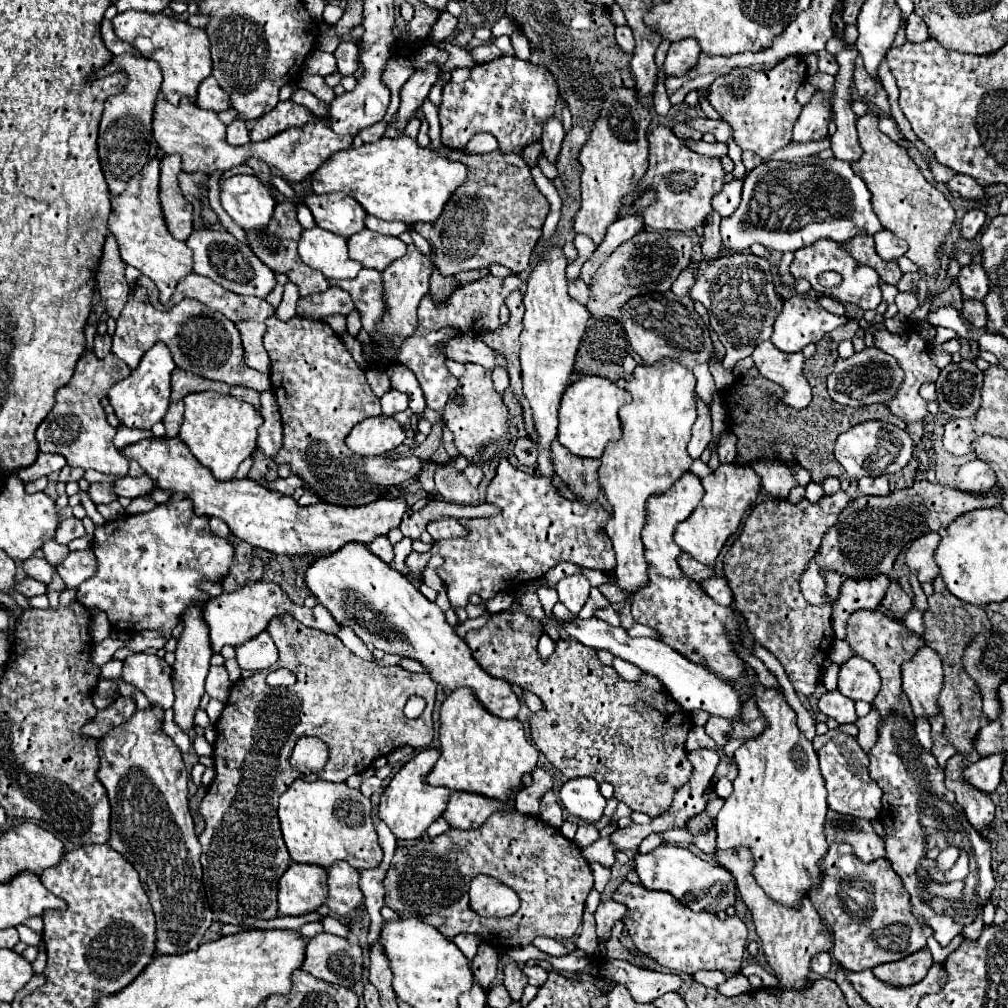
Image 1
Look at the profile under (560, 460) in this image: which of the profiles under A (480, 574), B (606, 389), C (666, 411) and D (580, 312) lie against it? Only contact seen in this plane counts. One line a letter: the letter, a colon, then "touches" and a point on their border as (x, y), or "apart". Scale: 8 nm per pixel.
A: touches (586, 501)
B: touches (575, 454)
C: touches (597, 472)
D: touches (550, 456)

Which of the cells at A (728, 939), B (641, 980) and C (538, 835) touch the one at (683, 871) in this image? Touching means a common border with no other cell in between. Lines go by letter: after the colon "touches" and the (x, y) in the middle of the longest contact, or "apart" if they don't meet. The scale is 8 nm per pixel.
A: touches (676, 899)
B: apart
C: apart

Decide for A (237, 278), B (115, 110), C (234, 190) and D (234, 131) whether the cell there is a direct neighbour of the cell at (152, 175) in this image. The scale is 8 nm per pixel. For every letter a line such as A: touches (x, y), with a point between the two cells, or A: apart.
A: touches (192, 255)
B: touches (131, 178)
C: apart
D: apart

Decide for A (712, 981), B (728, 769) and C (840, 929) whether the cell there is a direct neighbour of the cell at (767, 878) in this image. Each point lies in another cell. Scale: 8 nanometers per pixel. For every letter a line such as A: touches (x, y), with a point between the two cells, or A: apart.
A: apart
B: touches (737, 769)
C: touches (823, 871)

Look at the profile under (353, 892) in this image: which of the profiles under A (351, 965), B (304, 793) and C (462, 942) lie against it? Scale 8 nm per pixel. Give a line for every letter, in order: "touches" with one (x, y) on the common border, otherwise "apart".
A: apart
B: touches (347, 863)
C: apart

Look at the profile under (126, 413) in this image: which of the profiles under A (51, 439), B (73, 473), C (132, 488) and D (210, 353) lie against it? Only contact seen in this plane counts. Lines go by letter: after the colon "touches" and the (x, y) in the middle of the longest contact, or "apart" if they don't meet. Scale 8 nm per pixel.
A: touches (117, 382)
B: apart
C: apart
D: touches (152, 346)

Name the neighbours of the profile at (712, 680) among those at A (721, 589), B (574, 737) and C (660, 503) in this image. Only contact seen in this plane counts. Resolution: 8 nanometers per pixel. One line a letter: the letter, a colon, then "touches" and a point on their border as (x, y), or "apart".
A: apart
B: touches (667, 691)
C: touches (695, 662)

